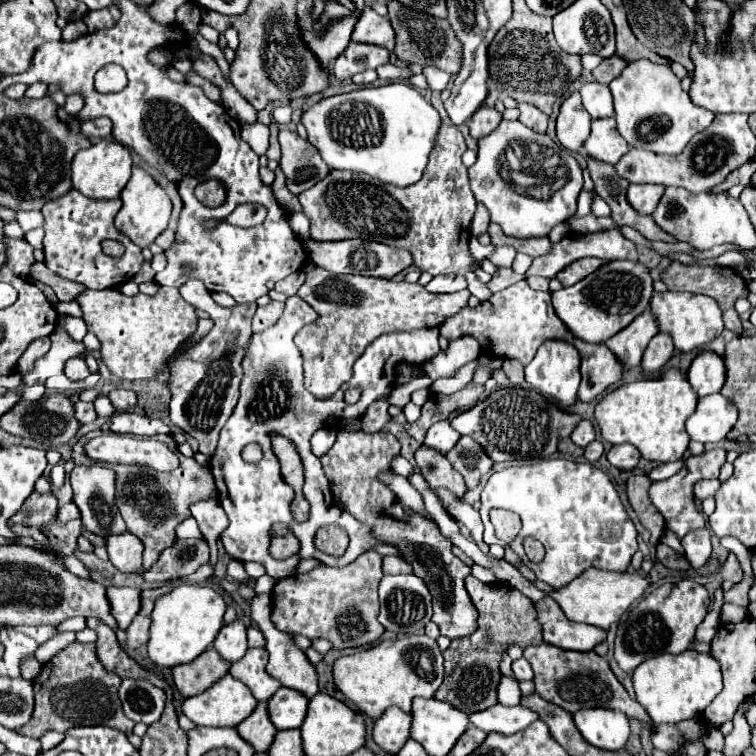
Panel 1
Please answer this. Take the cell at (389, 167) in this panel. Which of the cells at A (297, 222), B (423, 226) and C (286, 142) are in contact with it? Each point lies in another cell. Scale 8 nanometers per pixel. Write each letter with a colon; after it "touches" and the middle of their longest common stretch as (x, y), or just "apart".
A: apart
B: touches (390, 183)
C: touches (319, 154)

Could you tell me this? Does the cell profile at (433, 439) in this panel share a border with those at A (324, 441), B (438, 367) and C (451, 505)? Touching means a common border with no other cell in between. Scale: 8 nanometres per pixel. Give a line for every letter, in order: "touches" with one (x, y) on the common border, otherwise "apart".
A: apart
B: apart
C: apart

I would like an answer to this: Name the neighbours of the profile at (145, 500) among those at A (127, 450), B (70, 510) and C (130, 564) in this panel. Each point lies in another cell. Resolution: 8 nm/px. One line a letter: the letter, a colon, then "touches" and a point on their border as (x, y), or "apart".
A: touches (149, 467)
B: apart
C: touches (142, 544)

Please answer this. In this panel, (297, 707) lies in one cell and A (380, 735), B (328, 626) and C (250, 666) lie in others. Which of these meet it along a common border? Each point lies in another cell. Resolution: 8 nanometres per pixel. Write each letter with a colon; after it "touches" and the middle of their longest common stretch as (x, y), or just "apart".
A: apart
B: apart
C: touches (274, 692)

